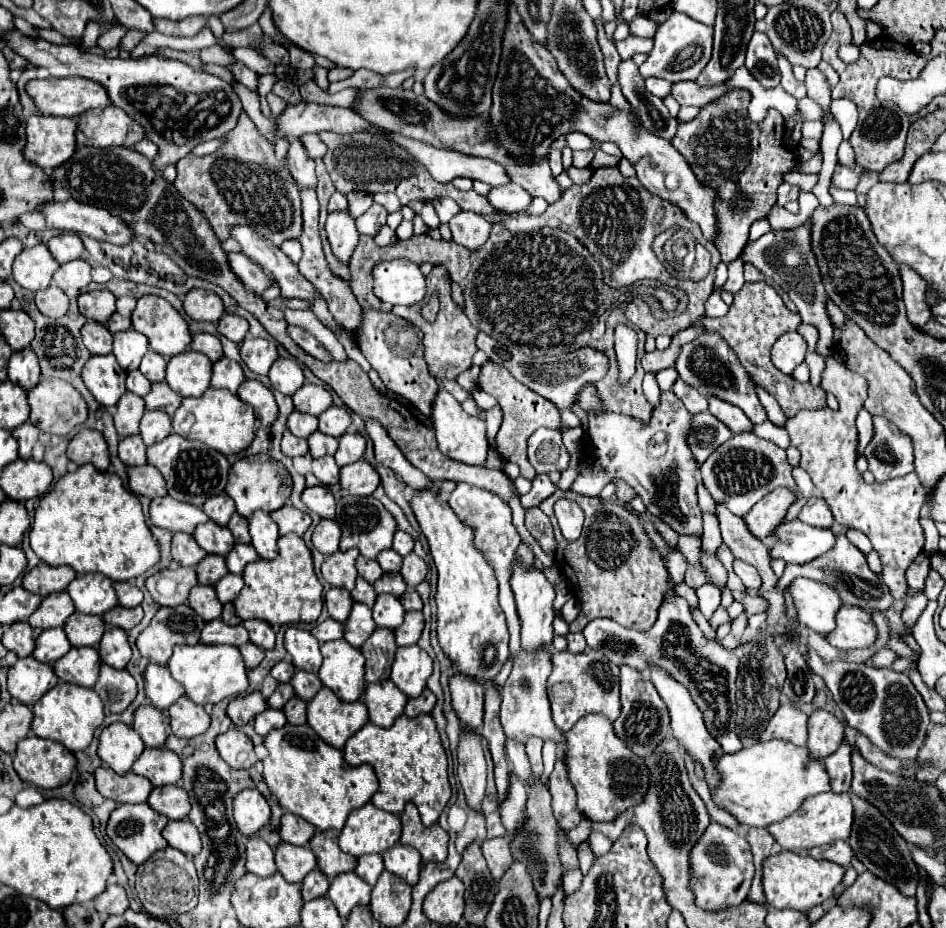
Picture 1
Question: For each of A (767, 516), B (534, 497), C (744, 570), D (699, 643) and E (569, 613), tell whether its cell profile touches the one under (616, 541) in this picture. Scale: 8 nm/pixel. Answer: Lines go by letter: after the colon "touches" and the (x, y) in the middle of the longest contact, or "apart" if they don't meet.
A: apart
B: touches (546, 498)
C: apart
D: touches (627, 626)
E: touches (580, 608)

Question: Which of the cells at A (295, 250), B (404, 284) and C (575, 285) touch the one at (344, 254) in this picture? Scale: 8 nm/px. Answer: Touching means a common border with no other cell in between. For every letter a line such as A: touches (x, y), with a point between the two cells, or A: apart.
A: apart
B: apart
C: touches (354, 249)

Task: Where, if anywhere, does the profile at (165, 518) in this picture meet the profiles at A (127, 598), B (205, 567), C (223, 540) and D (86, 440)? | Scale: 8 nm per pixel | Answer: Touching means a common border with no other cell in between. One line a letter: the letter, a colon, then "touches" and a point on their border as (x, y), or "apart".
A: apart
B: apart
C: touches (201, 523)
D: apart

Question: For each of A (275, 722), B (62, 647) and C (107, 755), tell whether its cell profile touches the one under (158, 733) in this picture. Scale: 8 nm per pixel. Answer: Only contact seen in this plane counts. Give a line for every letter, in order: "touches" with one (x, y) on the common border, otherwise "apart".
A: apart
B: apart
C: touches (138, 735)

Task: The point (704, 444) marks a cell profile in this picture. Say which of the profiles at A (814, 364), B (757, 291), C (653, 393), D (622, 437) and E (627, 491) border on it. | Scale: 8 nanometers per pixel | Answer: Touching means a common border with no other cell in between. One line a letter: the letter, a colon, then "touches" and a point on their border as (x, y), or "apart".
A: apart
B: apart
C: apart
D: touches (686, 439)
E: apart

